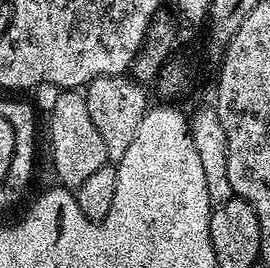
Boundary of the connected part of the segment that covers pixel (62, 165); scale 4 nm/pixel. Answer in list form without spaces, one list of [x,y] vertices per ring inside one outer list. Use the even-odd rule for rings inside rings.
[[[64,89],[56,101],[54,108],[48,113],[48,133],[50,135],[50,153],[54,163],[57,182],[69,190],[76,190],[90,177],[95,170],[107,166],[109,162],[106,145],[102,135],[90,118],[83,94],[76,89]]]

